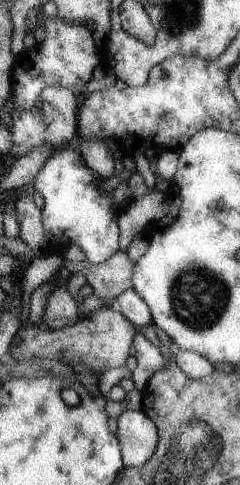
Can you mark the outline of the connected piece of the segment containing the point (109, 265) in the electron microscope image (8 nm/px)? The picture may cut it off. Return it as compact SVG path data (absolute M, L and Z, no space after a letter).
M119 250L106 261L95 264L89 261L71 261L64 256L61 258L63 270L70 275L81 273L86 276L94 294L108 302L105 305L107 307L111 306L113 298L133 286L132 272L136 262L131 260L127 251Z

